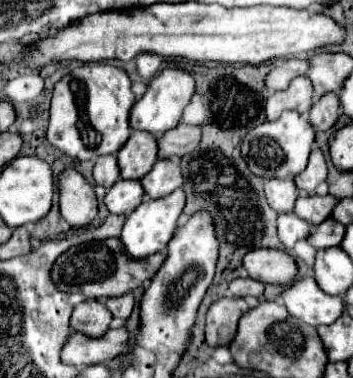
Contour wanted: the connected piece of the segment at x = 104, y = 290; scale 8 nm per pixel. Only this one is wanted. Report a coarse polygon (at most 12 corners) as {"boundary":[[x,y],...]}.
{"boundary":[[119,238],[67,250],[51,276],[87,298],[151,280],[167,252],[129,258]]}

